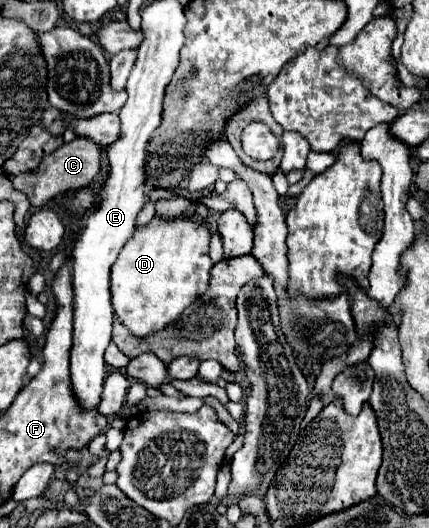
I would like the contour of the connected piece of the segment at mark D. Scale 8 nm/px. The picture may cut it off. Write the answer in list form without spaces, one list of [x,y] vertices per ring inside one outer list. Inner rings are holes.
[[[154,218],[148,226],[136,228],[134,238],[130,238],[126,242],[118,260],[114,262],[112,280],[110,280],[114,314],[134,336],[146,338],[146,336],[162,330],[162,326],[170,326],[174,320],[180,318],[182,310],[186,310],[200,296],[198,264],[214,264],[208,254],[208,244],[210,244],[210,232],[208,232],[206,224],[194,222],[188,218],[176,218],[170,222],[162,222],[162,220]]]

